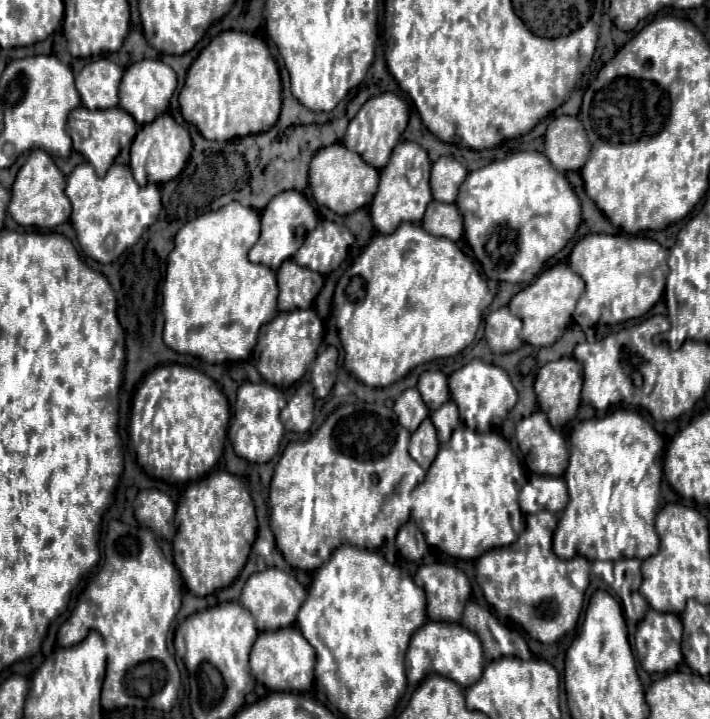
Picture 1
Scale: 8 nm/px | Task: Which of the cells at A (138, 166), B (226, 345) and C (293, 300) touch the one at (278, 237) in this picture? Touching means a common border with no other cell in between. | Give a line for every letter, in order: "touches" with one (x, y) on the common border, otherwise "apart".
A: apart
B: touches (255, 243)
C: touches (284, 261)

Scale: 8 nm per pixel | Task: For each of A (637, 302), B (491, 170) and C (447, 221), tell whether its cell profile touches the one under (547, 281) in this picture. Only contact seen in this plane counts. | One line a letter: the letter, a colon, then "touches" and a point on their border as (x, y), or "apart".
A: touches (582, 289)
B: touches (533, 278)
C: apart

